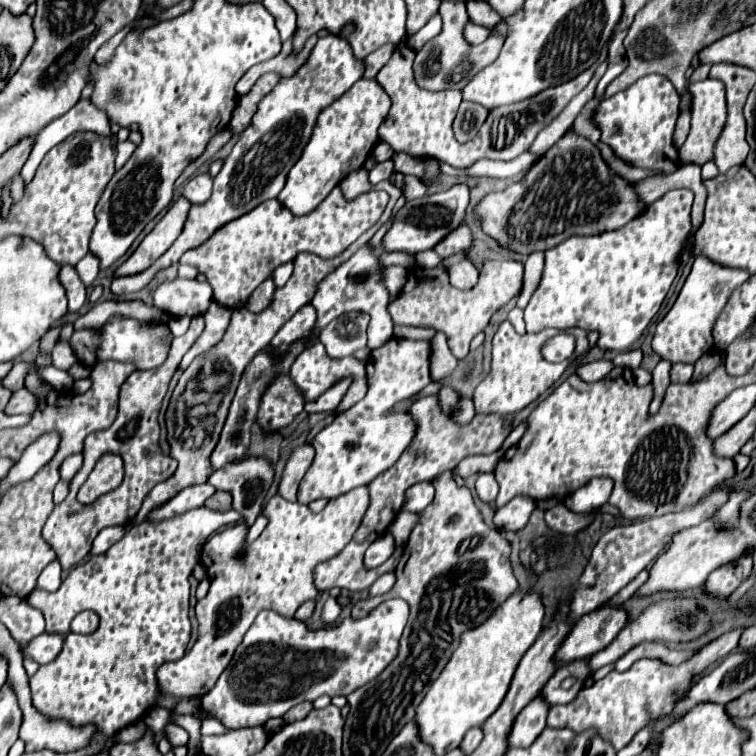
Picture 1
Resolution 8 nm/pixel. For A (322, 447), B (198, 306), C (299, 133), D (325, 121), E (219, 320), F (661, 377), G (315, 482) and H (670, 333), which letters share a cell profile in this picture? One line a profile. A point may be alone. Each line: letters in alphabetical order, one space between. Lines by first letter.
A G
B
C
D
E
F
H

